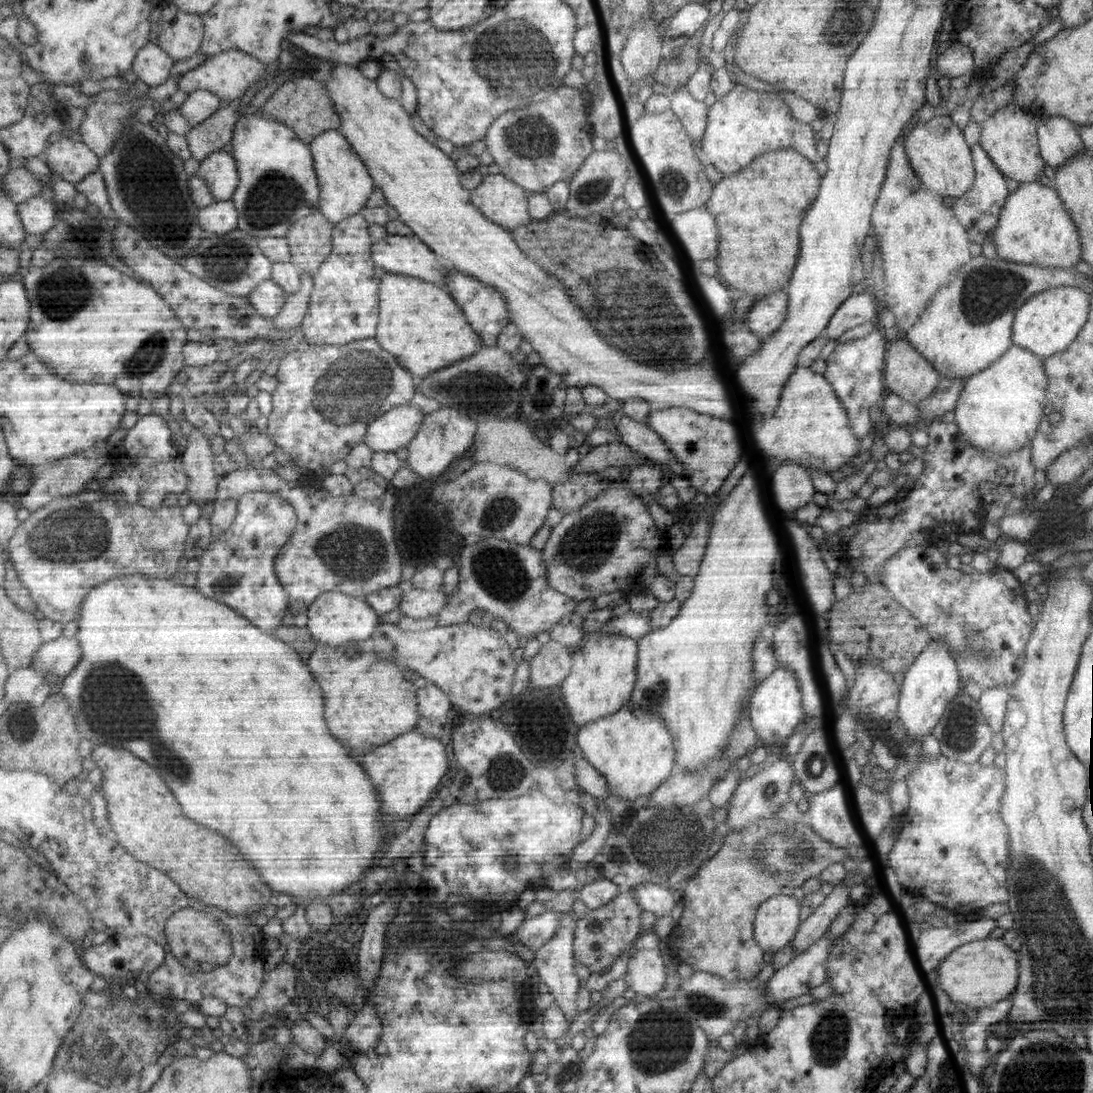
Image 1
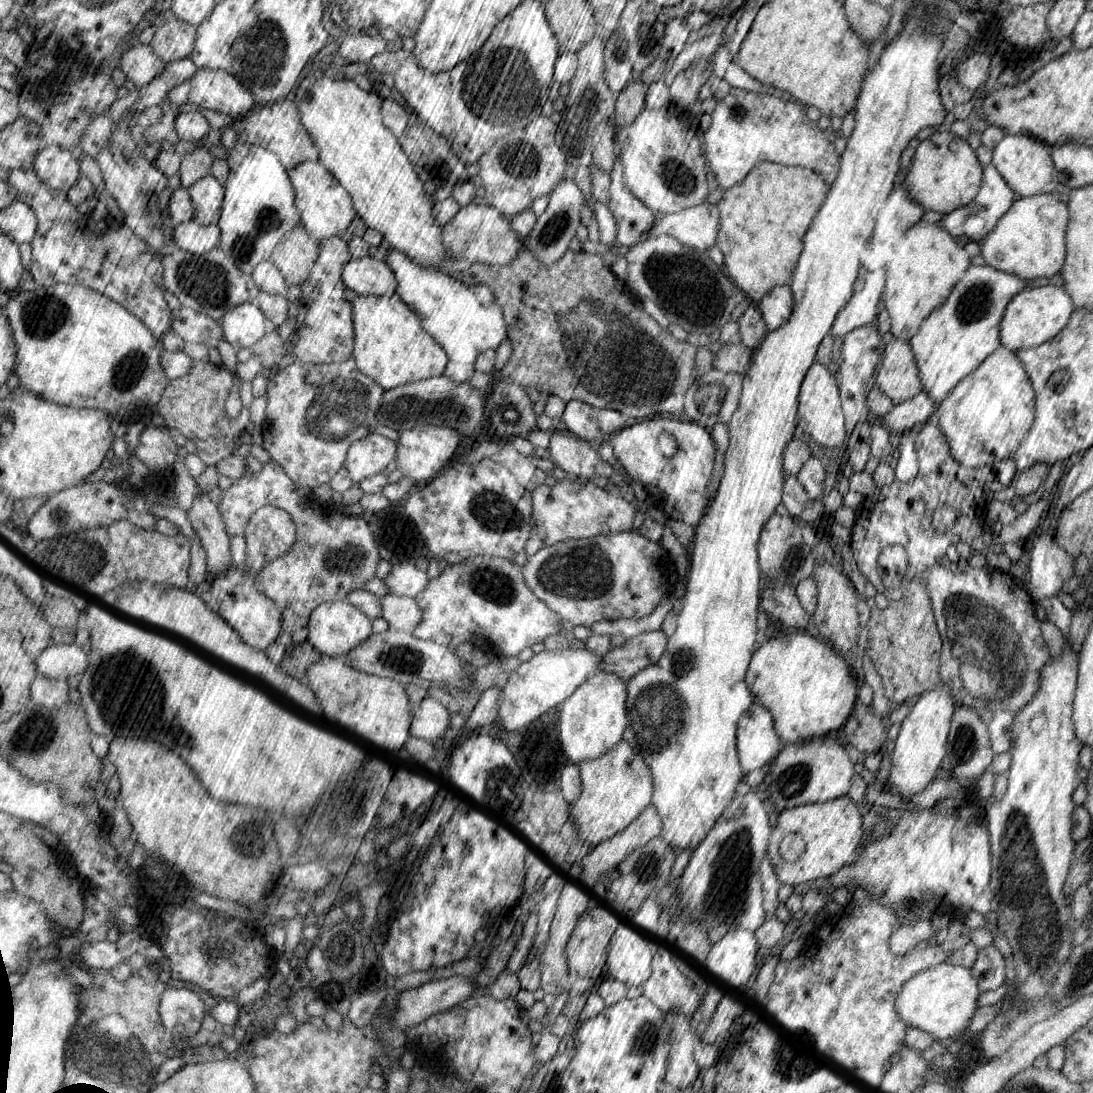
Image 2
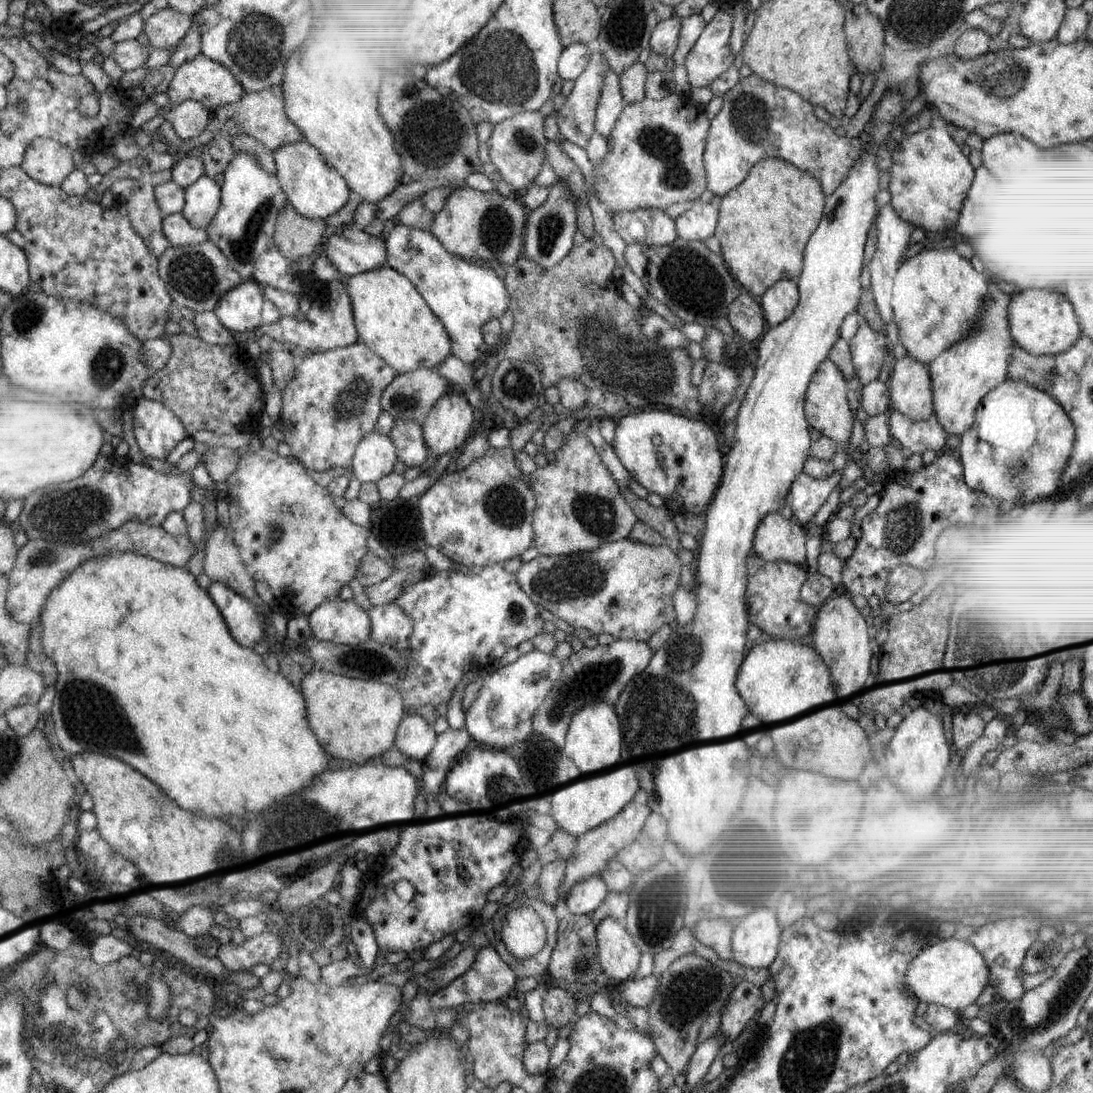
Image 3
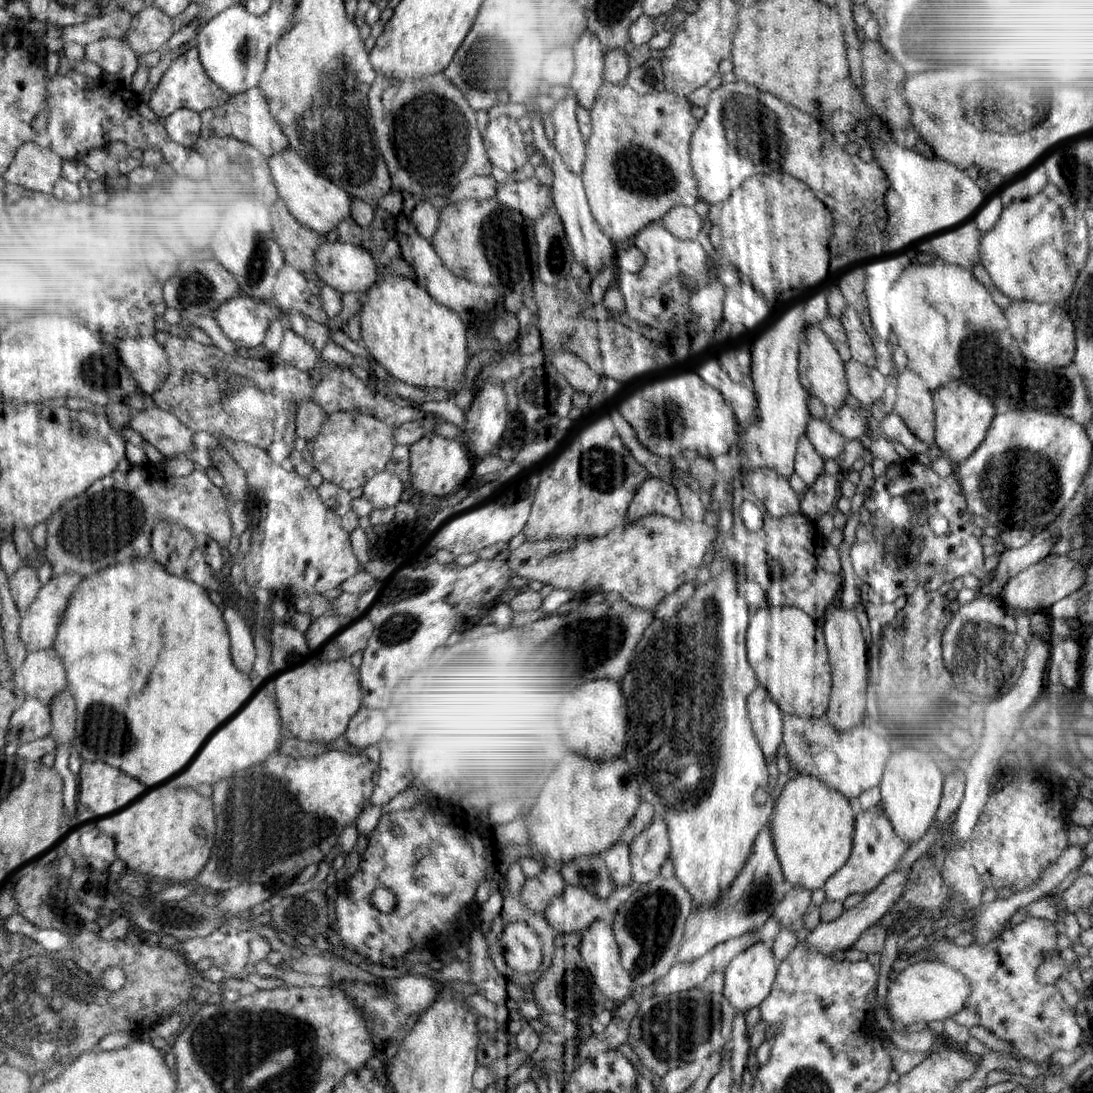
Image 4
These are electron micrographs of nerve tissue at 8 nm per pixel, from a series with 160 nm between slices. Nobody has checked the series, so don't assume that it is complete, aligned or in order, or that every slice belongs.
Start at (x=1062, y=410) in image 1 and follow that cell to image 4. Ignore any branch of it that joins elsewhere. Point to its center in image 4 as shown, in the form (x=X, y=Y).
(x=946, y=325)

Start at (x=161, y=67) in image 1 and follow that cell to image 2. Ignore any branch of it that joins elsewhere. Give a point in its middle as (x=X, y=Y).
(x=142, y=63)

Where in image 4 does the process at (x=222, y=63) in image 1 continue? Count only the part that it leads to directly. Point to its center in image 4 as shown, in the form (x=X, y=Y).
(x=185, y=84)

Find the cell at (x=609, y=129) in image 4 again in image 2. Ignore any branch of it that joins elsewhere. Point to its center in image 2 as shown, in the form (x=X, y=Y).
(x=662, y=162)

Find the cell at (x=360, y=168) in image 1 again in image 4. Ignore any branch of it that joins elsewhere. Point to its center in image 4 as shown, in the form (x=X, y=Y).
(x=313, y=200)

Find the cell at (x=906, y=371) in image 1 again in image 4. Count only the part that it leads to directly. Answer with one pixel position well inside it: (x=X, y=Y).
(x=914, y=405)

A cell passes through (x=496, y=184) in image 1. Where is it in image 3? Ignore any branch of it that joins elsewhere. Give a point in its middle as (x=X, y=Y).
(x=482, y=228)

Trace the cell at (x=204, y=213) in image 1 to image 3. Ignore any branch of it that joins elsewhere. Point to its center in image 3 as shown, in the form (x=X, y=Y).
(x=179, y=231)

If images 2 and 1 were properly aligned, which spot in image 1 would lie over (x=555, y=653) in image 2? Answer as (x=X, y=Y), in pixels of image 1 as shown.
(x=555, y=640)

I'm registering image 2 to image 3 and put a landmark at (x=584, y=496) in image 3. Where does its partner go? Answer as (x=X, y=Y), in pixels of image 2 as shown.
(x=586, y=503)

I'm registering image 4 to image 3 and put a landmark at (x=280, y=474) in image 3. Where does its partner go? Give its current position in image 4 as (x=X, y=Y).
(x=294, y=497)

